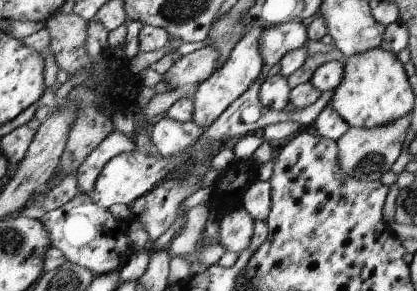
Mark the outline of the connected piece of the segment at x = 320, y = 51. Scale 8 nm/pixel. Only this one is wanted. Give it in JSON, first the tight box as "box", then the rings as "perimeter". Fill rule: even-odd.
{"box":[285,41,344,89],"perimeter":[[[307,41],[305,44],[305,61],[302,63],[300,68],[297,68],[292,72],[292,74],[290,74],[290,76],[285,78],[290,89],[298,86],[299,84],[307,83],[309,81],[309,77],[312,76],[312,73],[318,68],[318,66],[326,62],[340,61],[344,59],[341,52],[333,45],[329,45],[327,47],[320,41]]]}

